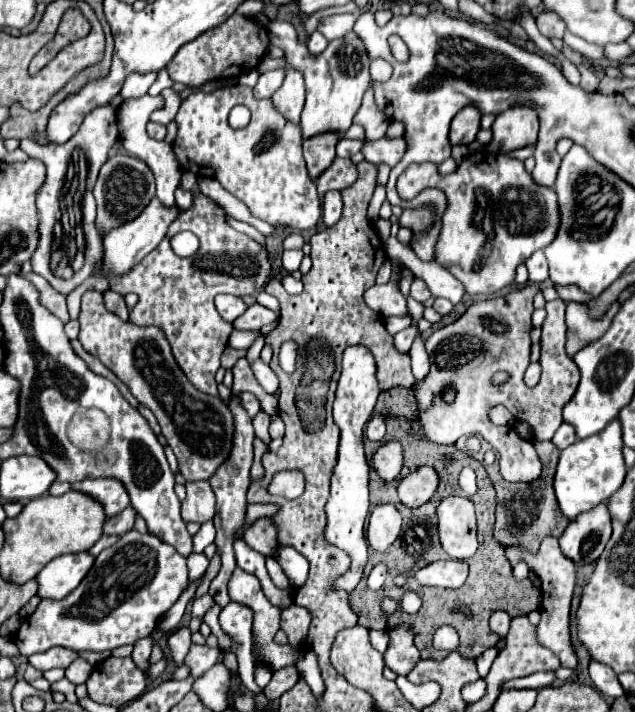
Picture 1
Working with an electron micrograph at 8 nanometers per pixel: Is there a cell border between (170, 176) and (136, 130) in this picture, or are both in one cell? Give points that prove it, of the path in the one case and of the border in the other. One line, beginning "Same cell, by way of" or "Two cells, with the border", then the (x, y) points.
Same cell, by way of (159, 165)

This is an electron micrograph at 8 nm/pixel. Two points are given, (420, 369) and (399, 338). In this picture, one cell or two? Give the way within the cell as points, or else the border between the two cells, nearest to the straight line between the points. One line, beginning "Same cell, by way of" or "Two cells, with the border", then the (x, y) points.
Two cells, with the border (408, 354), (409, 346), (411, 346), (411, 344), (414, 342), (415, 336), (418, 334), (419, 331)

